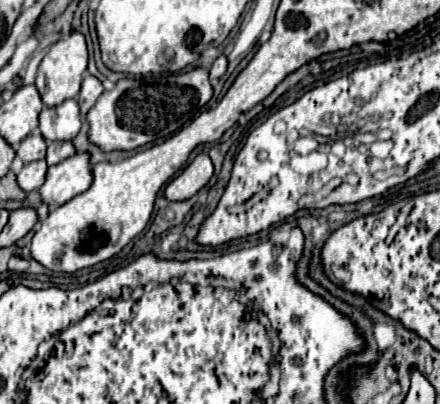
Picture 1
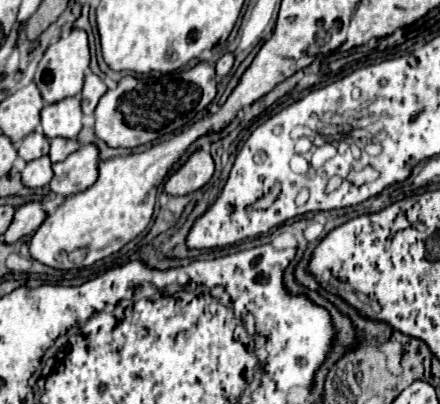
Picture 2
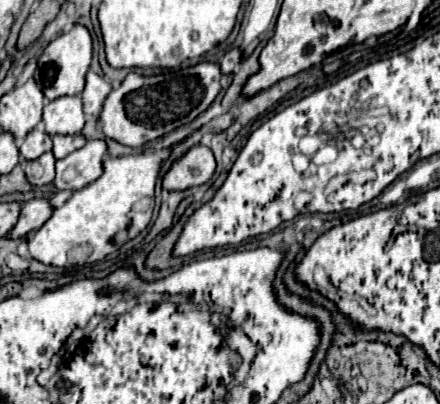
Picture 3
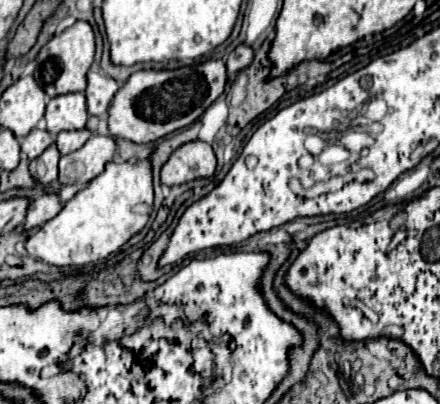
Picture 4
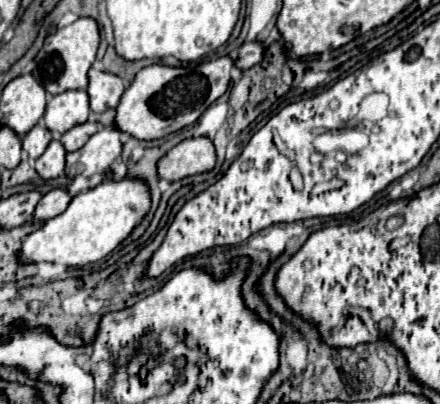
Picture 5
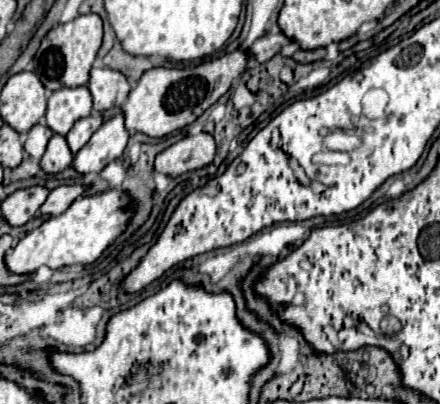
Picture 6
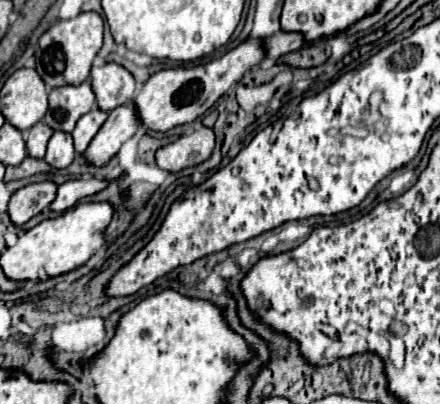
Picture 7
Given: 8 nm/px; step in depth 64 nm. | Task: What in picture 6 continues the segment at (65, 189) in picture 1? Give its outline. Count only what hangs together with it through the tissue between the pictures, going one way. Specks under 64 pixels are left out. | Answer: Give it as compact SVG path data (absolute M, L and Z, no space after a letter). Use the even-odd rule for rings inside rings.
M120 110L94 132L88 144L74 156L72 166L82 174L100 172L106 164L110 164L122 154L128 138L130 134L124 128L124 112Z

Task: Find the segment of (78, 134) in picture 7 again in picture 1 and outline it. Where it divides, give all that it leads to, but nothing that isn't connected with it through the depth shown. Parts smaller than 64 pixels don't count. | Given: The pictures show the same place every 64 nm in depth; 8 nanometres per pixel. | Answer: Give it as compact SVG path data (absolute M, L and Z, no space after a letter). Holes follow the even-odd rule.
M56 140L52 144L48 144L48 154L46 154L46 162L48 166L52 164L58 164L70 156L76 154L76 148L72 142L62 142L62 140Z

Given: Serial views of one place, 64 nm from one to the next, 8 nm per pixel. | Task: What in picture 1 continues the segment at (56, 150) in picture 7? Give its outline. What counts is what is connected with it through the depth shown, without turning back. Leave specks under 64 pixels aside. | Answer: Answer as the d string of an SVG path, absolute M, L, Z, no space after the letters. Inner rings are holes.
M36 160L36 162L30 162L22 168L22 172L18 174L18 184L22 190L26 192L32 192L32 190L38 190L40 184L44 184L44 176L48 172L48 164L46 160Z

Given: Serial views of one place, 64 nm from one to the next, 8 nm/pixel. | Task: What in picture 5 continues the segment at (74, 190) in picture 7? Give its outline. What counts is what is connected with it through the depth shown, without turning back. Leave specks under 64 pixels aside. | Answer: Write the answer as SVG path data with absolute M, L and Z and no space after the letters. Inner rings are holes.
M56 188L56 190L50 190L48 194L42 196L42 200L38 202L36 206L36 216L34 216L34 222L42 222L42 220L50 220L58 214L62 214L68 204L70 204L72 196L66 188Z

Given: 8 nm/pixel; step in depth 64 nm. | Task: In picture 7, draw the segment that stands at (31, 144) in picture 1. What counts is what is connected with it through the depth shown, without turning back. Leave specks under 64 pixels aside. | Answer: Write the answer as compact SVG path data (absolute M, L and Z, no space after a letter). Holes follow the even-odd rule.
M38 122L30 128L28 132L28 138L26 138L26 150L28 150L28 156L32 158L42 158L46 154L46 146L48 146L48 140L52 136L52 128L48 128L48 124L44 122Z

